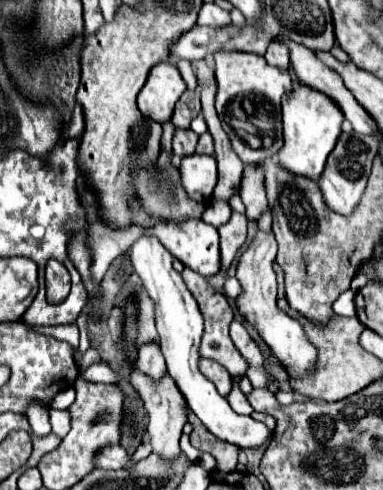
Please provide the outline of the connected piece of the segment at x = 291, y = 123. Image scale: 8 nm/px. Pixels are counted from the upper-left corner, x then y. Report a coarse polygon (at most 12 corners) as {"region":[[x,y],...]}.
{"region":[[295,83],[281,99],[279,163],[317,179],[343,113]]}

